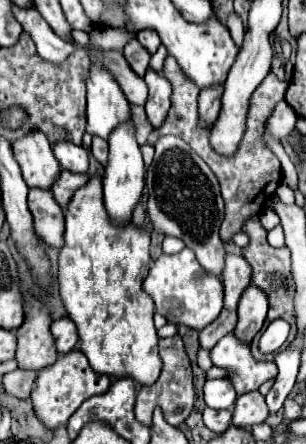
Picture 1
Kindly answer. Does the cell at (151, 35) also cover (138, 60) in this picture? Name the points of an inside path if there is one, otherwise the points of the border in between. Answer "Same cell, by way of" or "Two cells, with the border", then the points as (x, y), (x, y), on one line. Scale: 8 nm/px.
Two cells, with the border (136, 37), (136, 39), (149, 51), (149, 54), (152, 55)

